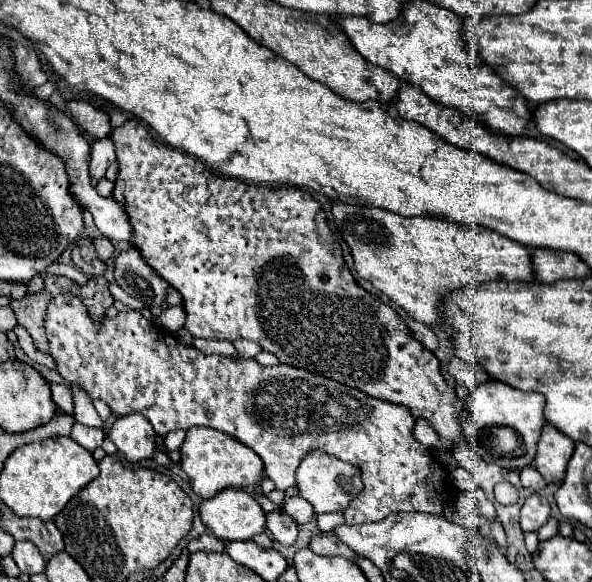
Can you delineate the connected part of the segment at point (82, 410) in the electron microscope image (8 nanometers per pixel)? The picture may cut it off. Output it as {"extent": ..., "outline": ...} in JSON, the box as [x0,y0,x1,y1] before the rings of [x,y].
{"extent":[71,387,105,428],"outline":[[[71,387],[73,389],[73,403],[75,403],[75,411],[73,411],[73,417],[79,421],[79,423],[85,423],[90,427],[103,428],[105,423],[101,421],[101,417],[97,415],[89,395],[79,389],[79,387]]]}

